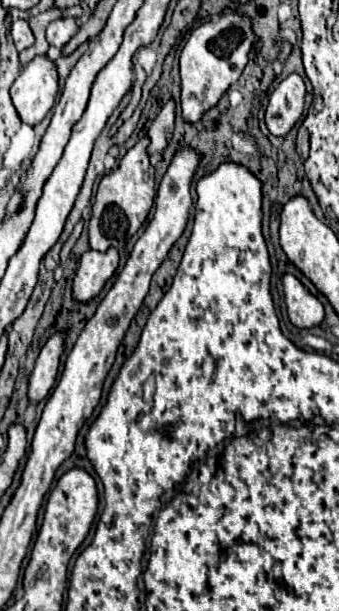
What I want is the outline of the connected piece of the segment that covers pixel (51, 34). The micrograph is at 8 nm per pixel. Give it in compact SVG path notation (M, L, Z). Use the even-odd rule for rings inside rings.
M60 18L60 20L54 20L48 30L46 30L46 40L50 46L56 46L56 48L62 48L74 34L78 32L78 24L74 18Z

